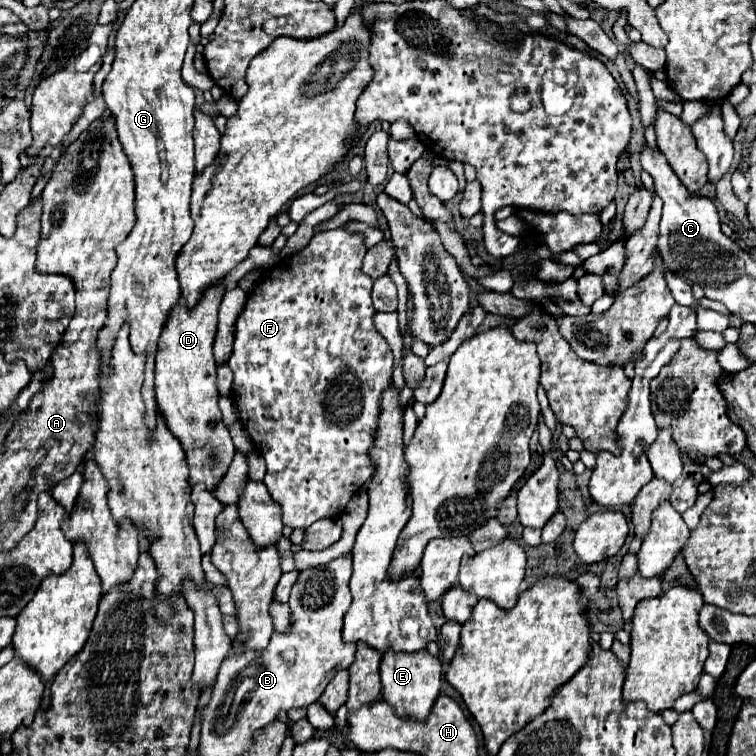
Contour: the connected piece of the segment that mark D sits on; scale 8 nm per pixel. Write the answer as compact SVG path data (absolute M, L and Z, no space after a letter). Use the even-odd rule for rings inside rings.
M218 280L208 288L208 296L204 296L196 308L184 308L184 302L176 304L172 316L168 316L164 332L160 334L156 352L156 402L168 428L182 442L190 466L190 484L204 482L210 492L226 474L236 452L218 408L220 394L216 388L216 362L212 354L222 298L224 280ZM212 460L216 460L216 466L210 464Z

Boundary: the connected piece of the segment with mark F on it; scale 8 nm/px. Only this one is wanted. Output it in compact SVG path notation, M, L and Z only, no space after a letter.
M344 228L328 230L314 234L308 246L304 246L300 252L280 260L262 282L258 282L252 292L248 294L248 302L244 310L238 314L236 320L236 338L234 338L234 352L230 356L228 366L234 372L234 390L232 398L238 406L240 422L248 430L252 442L256 444L256 450L264 456L266 460L266 476L264 484L276 504L282 508L282 522L292 528L302 528L306 530L310 524L314 524L320 518L330 518L330 516L340 516L348 504L348 500L372 480L374 472L374 462L368 456L370 446L374 444L374 432L378 424L378 414L380 414L380 398L382 392L390 386L392 382L392 370L394 370L394 360L392 360L392 350L388 342L376 332L374 328L374 308L372 308L372 280L368 274L362 272L362 260L366 254L364 240L360 234L348 234Z

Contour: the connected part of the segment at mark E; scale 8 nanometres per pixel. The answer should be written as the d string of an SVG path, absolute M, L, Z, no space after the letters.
M386 652L380 664L380 678L382 678L382 698L392 704L398 716L410 716L416 720L424 720L434 702L440 694L440 678L442 666L436 656L426 652L414 652L412 656L404 652Z

